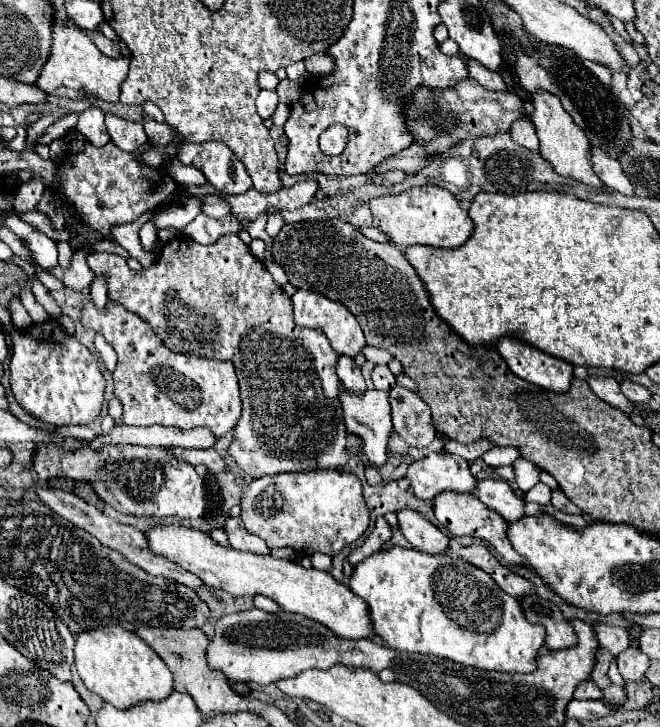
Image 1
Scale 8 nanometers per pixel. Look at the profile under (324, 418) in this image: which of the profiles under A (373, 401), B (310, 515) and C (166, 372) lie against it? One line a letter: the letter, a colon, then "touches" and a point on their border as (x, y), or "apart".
A: touches (340, 409)
B: touches (297, 470)
C: touches (186, 352)

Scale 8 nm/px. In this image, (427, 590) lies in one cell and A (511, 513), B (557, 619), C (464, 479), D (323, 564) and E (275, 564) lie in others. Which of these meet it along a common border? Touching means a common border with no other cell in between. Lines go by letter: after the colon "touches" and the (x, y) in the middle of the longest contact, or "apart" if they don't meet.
A: apart
B: touches (533, 621)
C: apart
D: apart
E: touches (365, 604)

